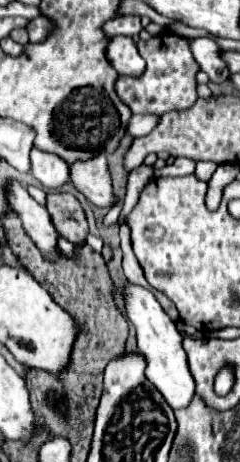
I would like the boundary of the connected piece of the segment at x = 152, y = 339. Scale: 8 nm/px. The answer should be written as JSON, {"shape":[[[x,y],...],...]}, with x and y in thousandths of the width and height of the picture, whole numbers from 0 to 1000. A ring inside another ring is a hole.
{"shape":[[[538,610],[496,628],[521,649],[521,684],[571,714],[571,758],[613,784],[613,797],[604,797],[613,823],[679,853],[679,861],[721,887],[779,879],[813,853],[813,827],[779,792],[779,766],[754,749],[754,736],[763,736],[754,719],[738,714],[729,697],[688,680],[688,671],[621,628]]]}

